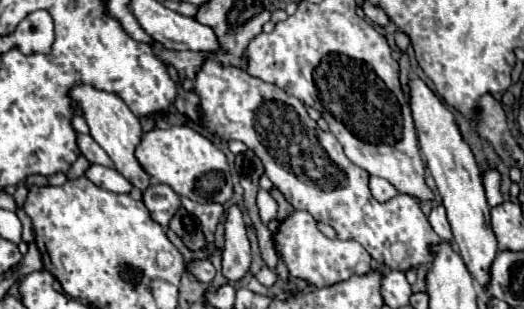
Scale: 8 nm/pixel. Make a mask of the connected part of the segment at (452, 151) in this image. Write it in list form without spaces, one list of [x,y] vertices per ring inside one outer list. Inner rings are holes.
[[[421,79],[409,81],[409,87],[411,87],[411,111],[419,135],[419,147],[427,161],[429,173],[437,183],[441,201],[447,209],[447,217],[453,229],[453,241],[469,273],[485,289],[485,283],[489,283],[489,267],[497,255],[497,239],[491,229],[489,221],[491,207],[485,199],[485,189],[481,183],[481,173],[477,169],[475,157],[469,145],[463,141],[451,111],[435,97],[435,93]]]

